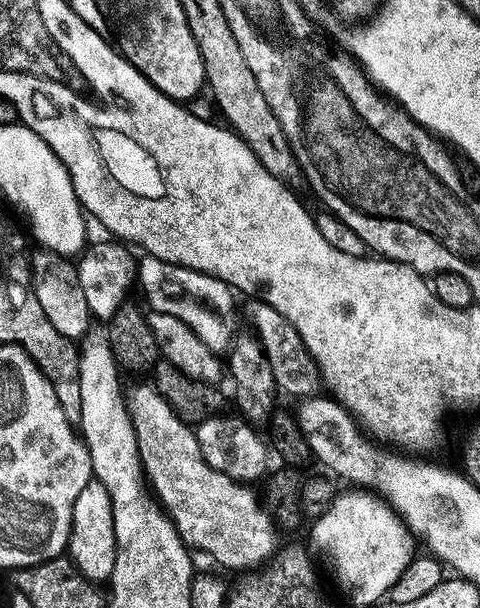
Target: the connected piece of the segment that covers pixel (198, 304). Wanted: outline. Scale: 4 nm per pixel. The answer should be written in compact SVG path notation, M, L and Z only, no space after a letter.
M145 257L138 266L138 282L144 285L144 294L155 313L178 316L182 324L194 328L198 340L210 348L210 352L227 355L238 337L236 330L236 302L234 291L222 280L209 274L194 272L174 264L166 264L157 258Z

